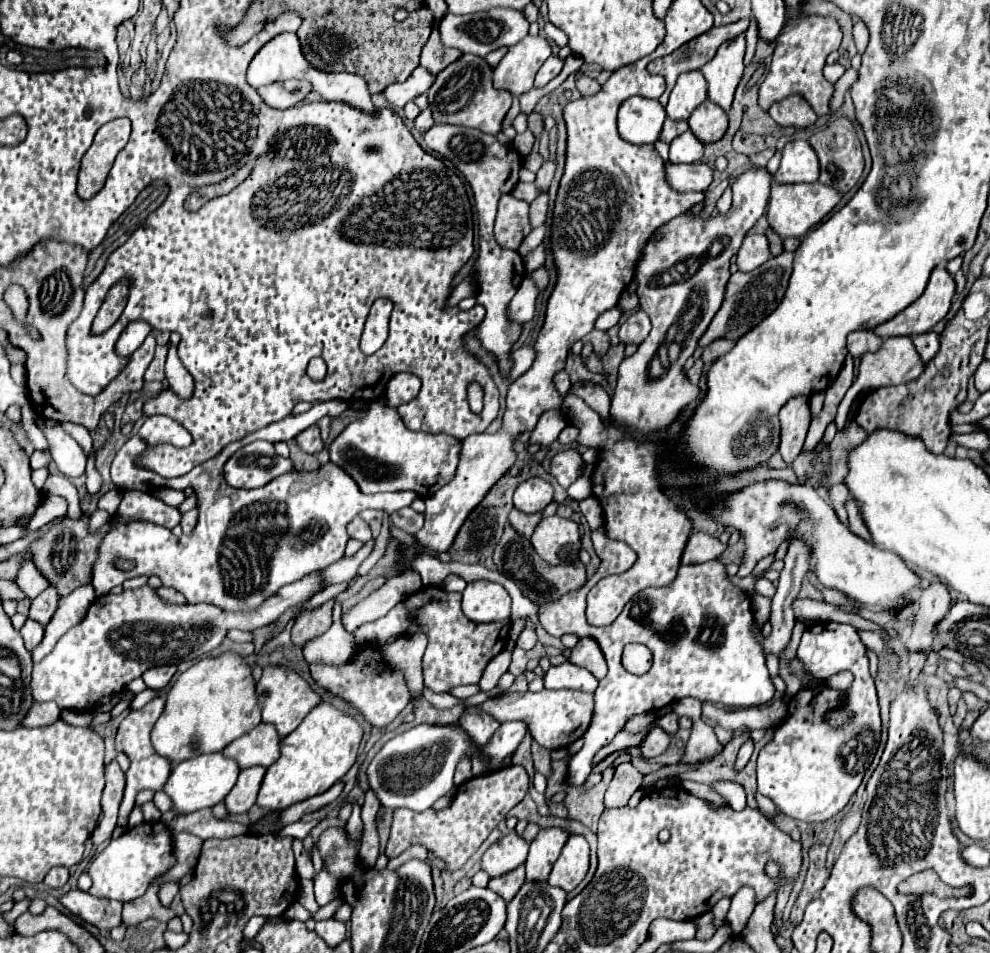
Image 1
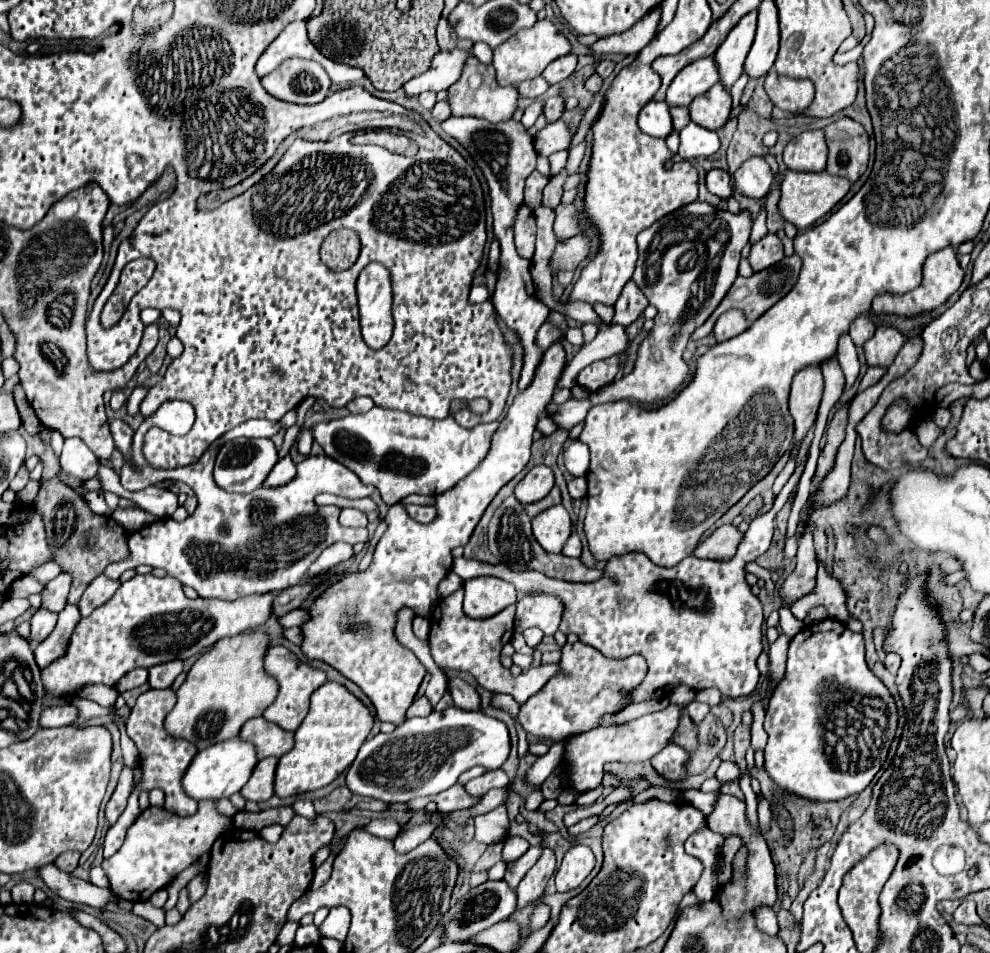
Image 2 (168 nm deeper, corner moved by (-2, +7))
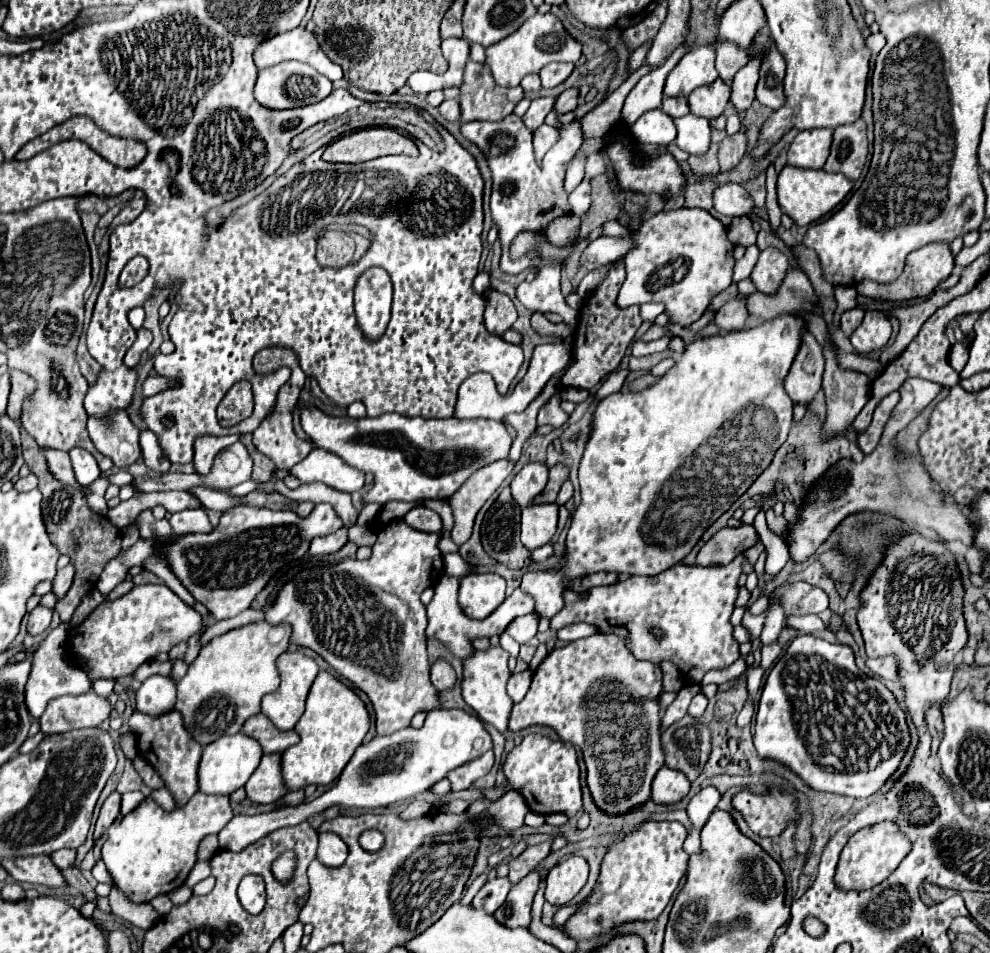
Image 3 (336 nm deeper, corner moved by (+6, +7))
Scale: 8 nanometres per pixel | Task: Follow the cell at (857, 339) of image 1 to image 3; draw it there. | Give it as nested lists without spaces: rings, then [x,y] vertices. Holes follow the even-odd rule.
[[[852,308],[852,310],[848,310],[848,312],[844,312],[842,314],[842,324],[840,324],[840,328],[842,328],[842,332],[846,334],[846,336],[850,336],[860,324],[862,324],[862,318],[864,318],[864,310],[862,308]]]

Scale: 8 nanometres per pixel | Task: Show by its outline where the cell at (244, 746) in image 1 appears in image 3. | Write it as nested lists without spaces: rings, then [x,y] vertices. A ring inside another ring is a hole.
[[[256,714],[248,718],[244,722],[242,732],[258,740],[264,754],[272,754],[272,752],[282,754],[286,748],[298,744],[298,734],[294,730],[288,730],[288,732],[278,730],[264,714]]]

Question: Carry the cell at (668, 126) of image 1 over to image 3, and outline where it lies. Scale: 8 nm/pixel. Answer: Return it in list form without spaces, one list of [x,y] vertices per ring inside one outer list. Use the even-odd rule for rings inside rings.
[[[664,98],[660,108],[662,108],[668,116],[672,116],[672,118],[680,118],[680,116],[686,116],[686,114],[690,112],[686,98]]]

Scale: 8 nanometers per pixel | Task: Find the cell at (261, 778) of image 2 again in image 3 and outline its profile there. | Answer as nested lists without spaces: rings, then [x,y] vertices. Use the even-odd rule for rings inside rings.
[[[266,754],[260,760],[260,768],[250,776],[246,788],[246,798],[256,804],[278,802],[288,790],[280,774],[280,754]]]

